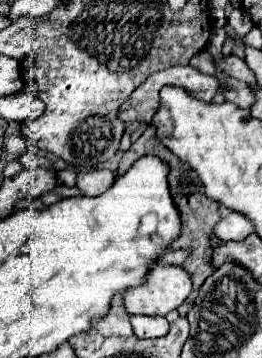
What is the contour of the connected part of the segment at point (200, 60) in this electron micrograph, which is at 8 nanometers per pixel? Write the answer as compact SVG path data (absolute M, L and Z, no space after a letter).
M204 49L200 53L194 55L189 64L204 74L216 74L214 58L207 49Z

